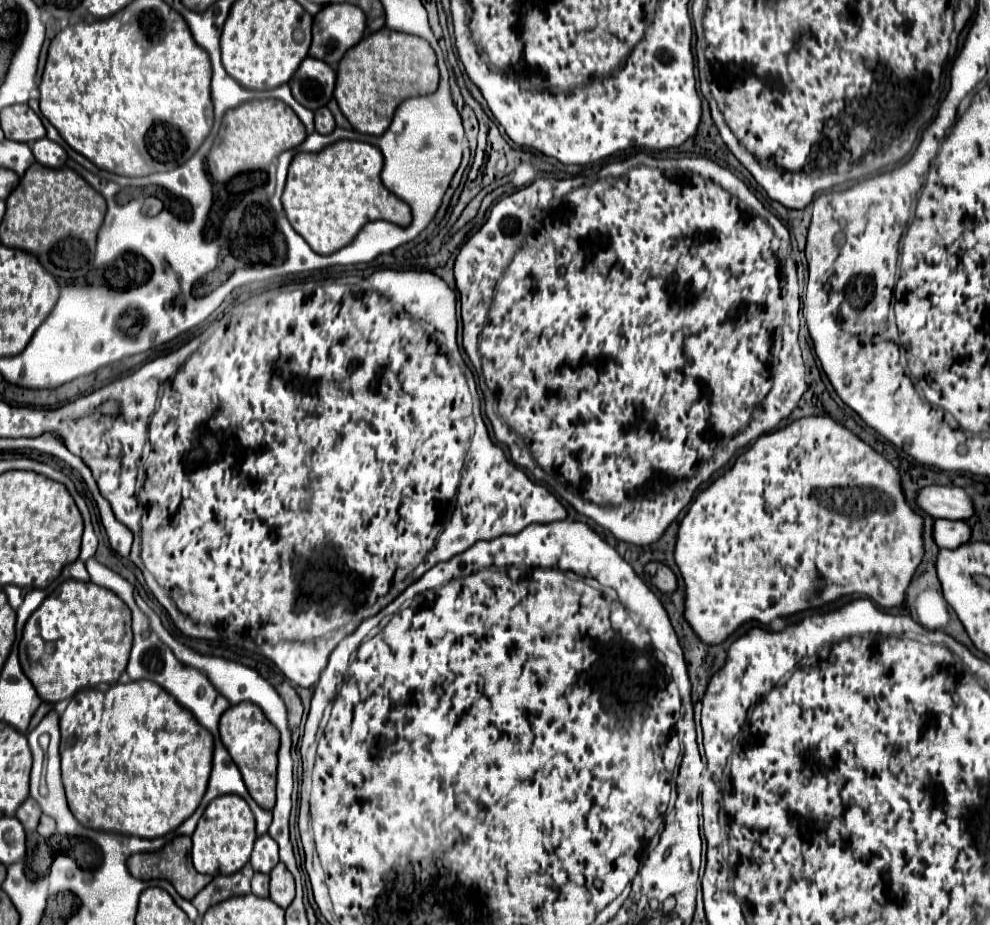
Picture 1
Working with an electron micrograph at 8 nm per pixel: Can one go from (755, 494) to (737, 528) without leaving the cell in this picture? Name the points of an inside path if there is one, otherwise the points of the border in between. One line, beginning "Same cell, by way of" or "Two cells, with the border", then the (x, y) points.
Same cell, by way of (751, 528)

